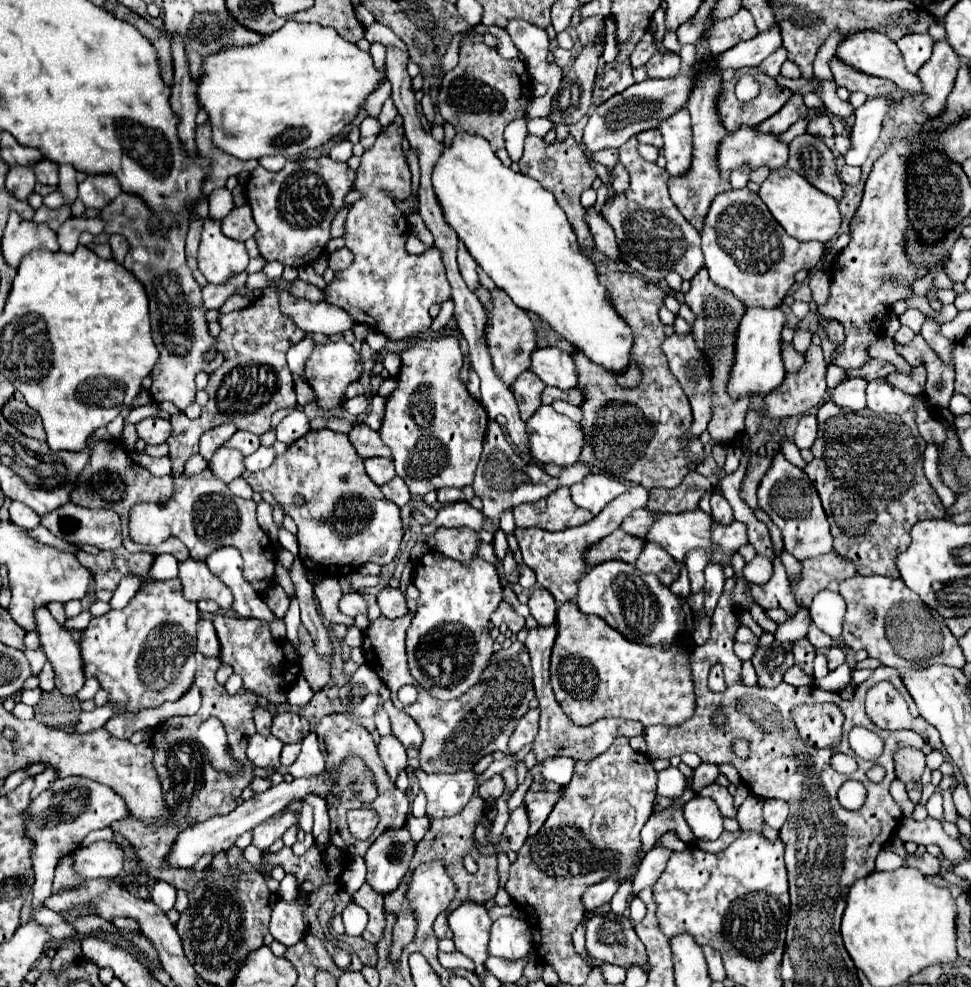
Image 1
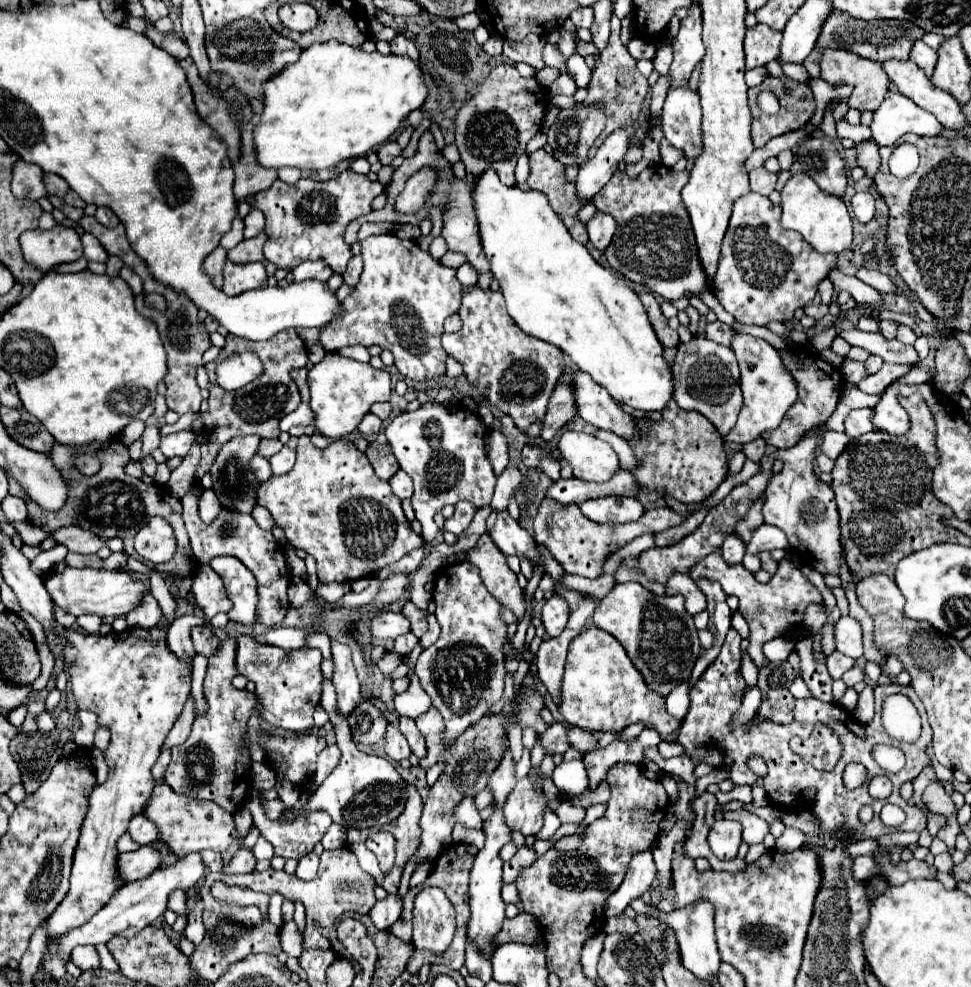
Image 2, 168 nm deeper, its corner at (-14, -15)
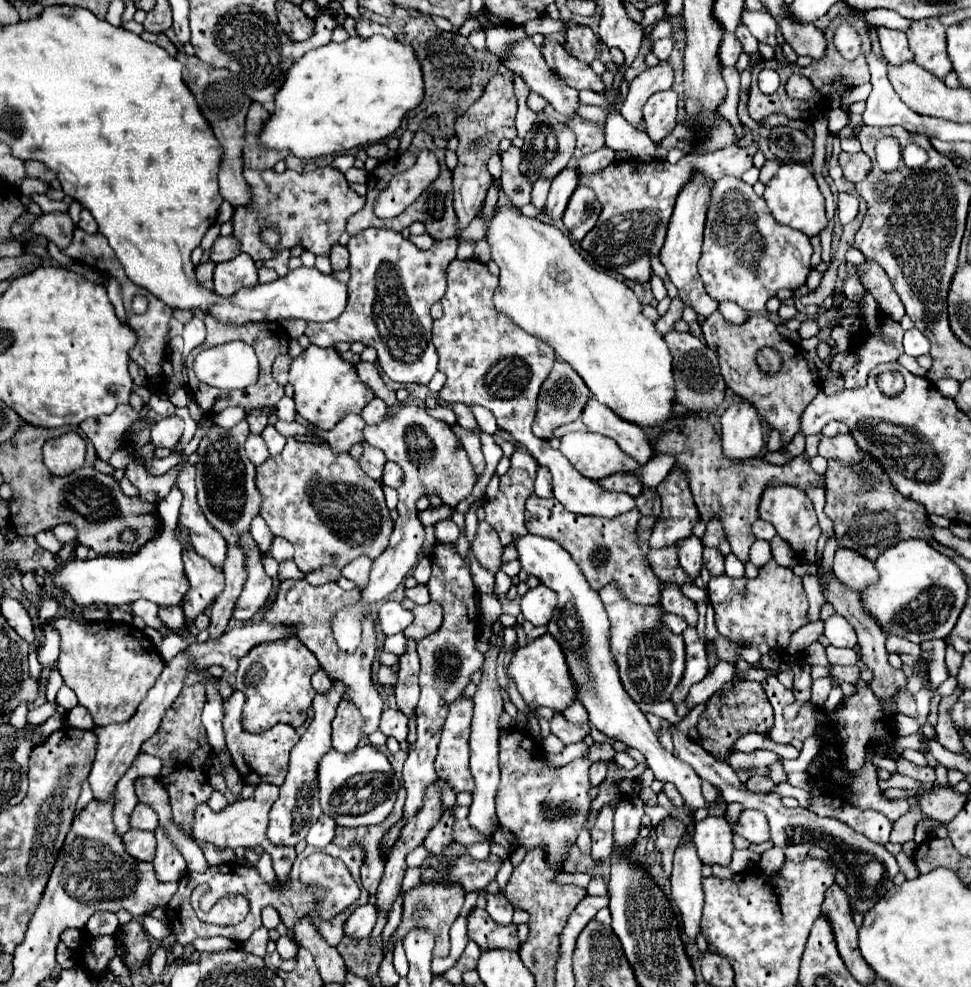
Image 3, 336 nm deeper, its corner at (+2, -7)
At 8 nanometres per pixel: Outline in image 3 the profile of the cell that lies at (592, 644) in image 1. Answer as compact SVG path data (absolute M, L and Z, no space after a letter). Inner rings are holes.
M550 633L534 639L526 647L520 647L516 651L516 655L512 657L508 675L516 681L516 687L530 709L534 709L538 705L546 705L546 707L554 709L556 713L562 713L570 703L578 701L578 687L570 675L566 657L564 657L558 641Z

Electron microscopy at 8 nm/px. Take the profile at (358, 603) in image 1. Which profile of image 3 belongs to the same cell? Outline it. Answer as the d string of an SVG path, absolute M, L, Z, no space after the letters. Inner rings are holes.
M386 601L378 611L378 625L384 635L396 635L412 623L412 613L396 601Z

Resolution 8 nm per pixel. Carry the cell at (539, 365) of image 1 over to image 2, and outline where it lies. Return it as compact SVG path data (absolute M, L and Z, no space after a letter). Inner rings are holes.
M488 169L480 175L472 191L472 199L476 201L474 209L480 225L482 245L488 255L490 269L500 281L500 289L506 297L508 315L524 333L562 349L578 365L580 371L588 373L598 383L594 385L590 377L582 379L586 375L572 377L578 415L596 429L612 431L618 437L624 437L628 443L634 443L640 437L640 429L636 427L634 417L622 411L618 403L650 413L662 411L674 397L672 369L664 359L664 347L652 329L640 297L634 289L630 289L626 279L616 279L610 269L604 269L598 261L594 261L594 257L582 243L572 239L572 235L556 217L556 213L548 205L548 199L540 191L520 191L516 187L506 187L500 183L496 171Z

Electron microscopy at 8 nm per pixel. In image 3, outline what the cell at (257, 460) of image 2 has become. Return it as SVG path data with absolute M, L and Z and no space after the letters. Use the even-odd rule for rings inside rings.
M248 435L248 439L246 439L246 455L256 467L262 465L270 457L268 449L264 447L264 441L260 439L260 435Z

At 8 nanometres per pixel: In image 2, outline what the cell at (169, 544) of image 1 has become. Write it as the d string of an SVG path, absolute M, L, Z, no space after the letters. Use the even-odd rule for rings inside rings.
M112 439L108 443L92 443L88 445L86 453L94 453L102 467L96 475L92 477L84 477L82 473L78 473L76 469L72 469L72 457L78 455L80 451L72 451L72 447L62 447L60 443L52 445L52 451L48 453L54 467L60 471L60 475L64 475L66 483L68 483L68 499L66 505L60 511L44 511L38 503L34 503L32 499L28 499L28 493L24 489L20 489L18 481L8 475L10 481L10 495L22 497L28 505L28 521L36 527L40 527L42 531L46 531L48 535L60 527L68 527L68 525L76 525L76 527L84 527L94 531L96 535L100 535L102 539L112 539L112 537L120 537L124 541L124 551L132 557L136 557L140 561L140 555L136 555L134 551L134 537L140 531L140 527L144 527L144 523L148 523L148 519L152 515L160 515L164 519L168 519L172 523L172 529L176 531L176 557L174 557L174 575L192 575L194 573L194 555L192 549L188 547L188 535L184 529L184 521L182 521L182 503L180 499L176 499L166 487L160 487L156 483L146 485L140 479L134 479L130 475L124 473L126 463L130 461L128 449L124 445L120 445L120 441Z

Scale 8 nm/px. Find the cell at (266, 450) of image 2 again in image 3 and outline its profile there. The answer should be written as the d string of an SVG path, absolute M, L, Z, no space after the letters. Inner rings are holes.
M260 407L260 409L252 409L248 415L248 425L250 425L250 433L252 435L260 435L264 431L264 427L268 425L268 415L272 413L270 407Z

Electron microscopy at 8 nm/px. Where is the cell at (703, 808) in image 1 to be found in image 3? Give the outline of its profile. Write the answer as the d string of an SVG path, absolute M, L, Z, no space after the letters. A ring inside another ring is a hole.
M706 817L696 823L694 843L702 863L728 865L732 859L732 829L726 817Z

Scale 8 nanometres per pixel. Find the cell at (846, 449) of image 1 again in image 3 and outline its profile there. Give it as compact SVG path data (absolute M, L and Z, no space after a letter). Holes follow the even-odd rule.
M864 453L864 471L862 467L848 467L842 465L840 461L836 463L838 463L836 467L828 467L828 471L824 473L826 485L824 511L834 521L834 533L840 547L848 547L860 553L862 557L876 561L884 549L892 547L902 539L912 539L916 537L916 533L922 533L916 527L924 525L928 527L928 537L918 539L934 541L934 531L930 529L926 509L920 503L900 495L884 467L870 453Z

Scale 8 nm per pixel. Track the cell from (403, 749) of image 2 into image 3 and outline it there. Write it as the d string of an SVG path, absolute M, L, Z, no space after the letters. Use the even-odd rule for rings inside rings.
M288 579L280 583L276 601L272 607L266 611L266 621L270 623L284 623L288 627L296 627L296 637L306 643L306 647L316 655L324 671L330 675L330 679L342 679L346 683L346 699L352 699L358 707L360 713L364 715L364 733L370 735L378 729L380 723L380 713L382 713L382 697L376 691L372 679L370 679L370 667L376 657L376 633L374 633L374 623L370 617L370 609L364 611L364 631L362 631L362 643L356 649L354 655L344 655L338 647L336 641L332 639L332 631L328 627L328 619L332 617L332 611L338 611L340 607L354 603L360 599L360 591L344 591L338 587L338 583L326 583L320 587L312 587L306 579Z

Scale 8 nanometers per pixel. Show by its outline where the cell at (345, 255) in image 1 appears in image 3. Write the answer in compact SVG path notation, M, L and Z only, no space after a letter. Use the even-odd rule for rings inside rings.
M334 245L332 253L330 253L330 261L332 261L332 269L334 271L344 271L348 269L348 249L344 245Z

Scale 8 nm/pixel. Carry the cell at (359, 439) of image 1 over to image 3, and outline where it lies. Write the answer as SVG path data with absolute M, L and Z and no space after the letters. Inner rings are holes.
M362 441L362 449L364 449L364 453L362 453L360 461L358 461L360 467L362 467L362 471L364 471L368 477L372 477L372 479L380 479L380 477L382 477L384 463L386 463L384 453L382 453L380 449L372 447L372 445L366 443L366 441Z

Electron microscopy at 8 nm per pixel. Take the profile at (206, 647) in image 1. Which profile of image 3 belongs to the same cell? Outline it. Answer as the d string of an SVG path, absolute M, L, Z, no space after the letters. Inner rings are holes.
M178 605L176 607L160 607L158 617L172 631L182 631L184 629L184 613L182 613L182 607L178 607Z

